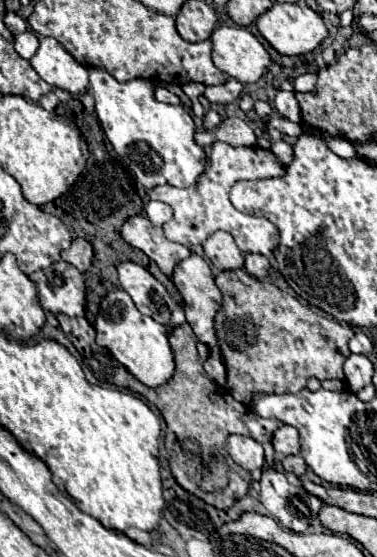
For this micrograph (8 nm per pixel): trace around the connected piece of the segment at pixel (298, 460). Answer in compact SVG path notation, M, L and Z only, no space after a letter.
M299 454L281 458L281 464L283 464L285 472L293 472L295 476L303 476L303 474L307 472L307 464L305 464L305 460L303 460Z

